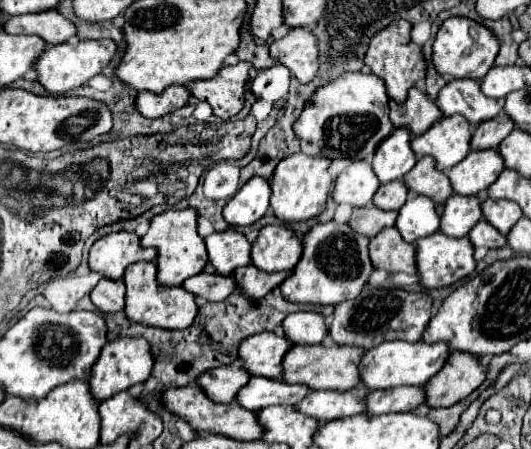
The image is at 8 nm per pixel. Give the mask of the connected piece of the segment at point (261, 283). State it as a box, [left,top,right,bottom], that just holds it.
[233,265,291,301]

